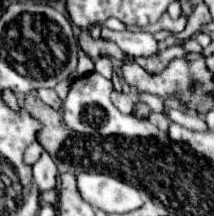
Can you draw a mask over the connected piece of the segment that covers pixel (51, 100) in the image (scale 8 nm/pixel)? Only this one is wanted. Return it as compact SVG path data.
M39 88L37 90L37 96L45 102L45 104L49 104L51 108L59 108L59 100L57 100L57 94L55 94L55 90L51 90L51 88Z

